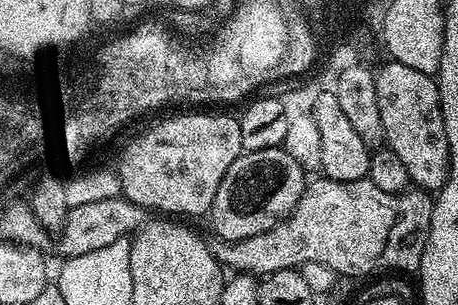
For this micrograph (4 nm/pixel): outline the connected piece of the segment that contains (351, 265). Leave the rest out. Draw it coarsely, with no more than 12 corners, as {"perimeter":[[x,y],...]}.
{"perimeter":[[366,179],[308,180],[269,231],[212,240],[266,275],[418,270],[435,202]]}

